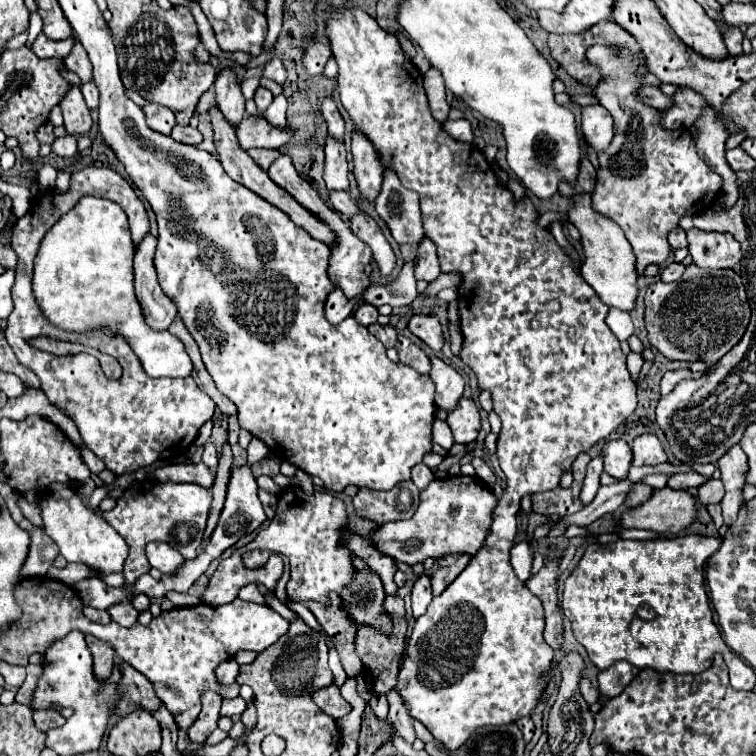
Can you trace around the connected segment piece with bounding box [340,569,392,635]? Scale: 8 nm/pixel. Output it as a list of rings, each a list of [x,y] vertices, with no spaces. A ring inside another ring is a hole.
[[[358,569],[354,585],[344,589],[340,597],[342,597],[344,609],[348,611],[350,617],[354,617],[358,625],[368,623],[368,625],[378,627],[386,635],[390,633],[392,623],[390,623],[390,617],[382,609],[384,587],[376,573],[370,575],[368,571]]]

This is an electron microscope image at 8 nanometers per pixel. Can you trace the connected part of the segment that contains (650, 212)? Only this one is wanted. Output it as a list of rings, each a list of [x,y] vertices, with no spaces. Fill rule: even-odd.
[[[600,45],[588,49],[586,57],[590,63],[600,65],[604,73],[598,87],[594,87],[594,95],[614,119],[614,141],[598,157],[600,173],[592,193],[592,207],[622,227],[636,255],[636,273],[644,277],[644,269],[650,263],[662,265],[668,259],[672,251],[668,233],[678,227],[680,217],[712,207],[718,199],[722,179],[696,153],[696,145],[686,127],[681,131],[662,129],[658,125],[660,111],[642,105],[634,97],[634,91],[642,87],[642,77],[646,75],[644,57],[634,63],[630,51],[624,49],[614,55],[612,49]]]

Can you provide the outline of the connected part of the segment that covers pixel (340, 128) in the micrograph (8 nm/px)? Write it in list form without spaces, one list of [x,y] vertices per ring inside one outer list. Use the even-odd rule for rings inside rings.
[[[328,97],[322,103],[322,113],[324,113],[324,119],[328,123],[328,135],[334,137],[334,139],[338,139],[338,141],[342,141],[344,139],[344,119],[338,113],[338,107],[332,101],[332,97]]]

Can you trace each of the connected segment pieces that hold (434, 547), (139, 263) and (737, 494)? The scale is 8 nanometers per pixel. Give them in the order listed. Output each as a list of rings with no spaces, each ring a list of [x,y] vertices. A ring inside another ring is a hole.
[[[448,477],[448,479],[434,479],[424,491],[422,501],[416,513],[408,521],[392,521],[376,527],[370,537],[364,537],[378,553],[388,555],[396,561],[414,565],[422,563],[426,557],[444,557],[450,553],[470,553],[476,555],[478,549],[484,545],[490,525],[492,525],[492,511],[494,511],[494,495],[490,487],[478,477]],[[456,505],[458,513],[450,515],[450,507]]]
[[[148,233],[140,245],[136,245],[136,255],[134,255],[134,287],[136,287],[136,297],[142,305],[146,323],[152,329],[168,329],[168,325],[176,317],[176,305],[174,301],[162,293],[154,269],[154,249],[156,249],[156,237]]]
[[[734,445],[724,453],[724,457],[716,463],[720,469],[720,479],[724,483],[726,495],[722,499],[722,515],[724,523],[732,525],[736,521],[738,509],[742,507],[742,487],[744,487],[744,475],[748,471],[746,453],[740,449],[740,445]]]

